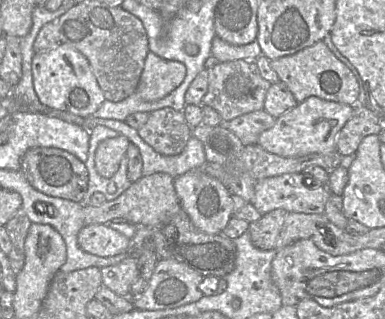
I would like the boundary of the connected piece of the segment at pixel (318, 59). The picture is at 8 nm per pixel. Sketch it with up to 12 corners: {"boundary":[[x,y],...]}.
{"boundary":[[323,41],[270,60],[298,103],[358,103],[356,78]]}

